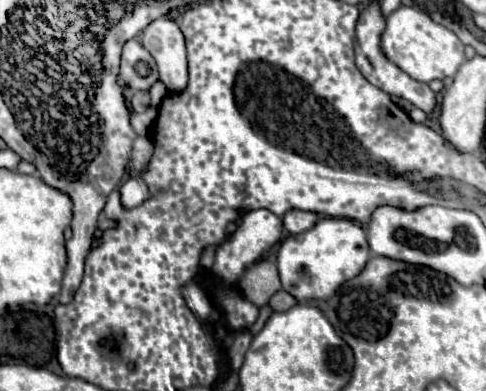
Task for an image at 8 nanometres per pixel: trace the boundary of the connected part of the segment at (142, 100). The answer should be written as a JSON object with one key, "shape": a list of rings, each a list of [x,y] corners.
{"shape":[[[136,91],[130,105],[136,113],[144,113],[150,107],[150,93],[148,91]]]}

